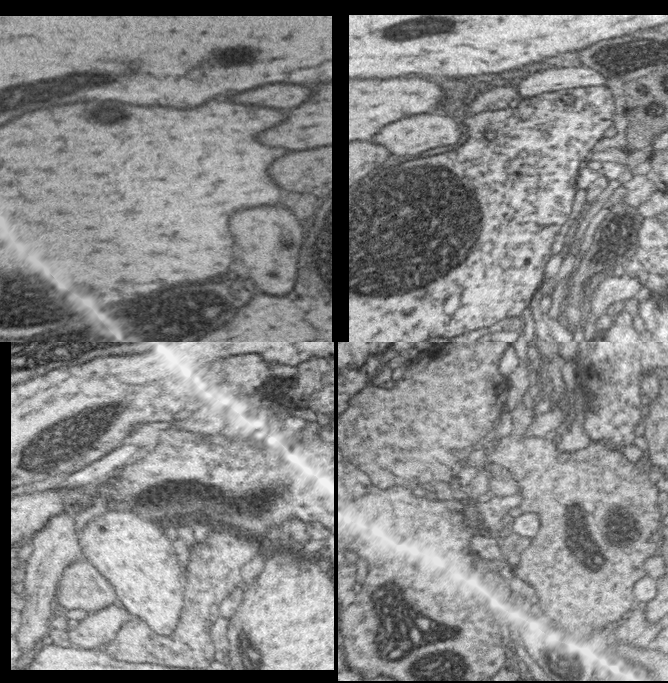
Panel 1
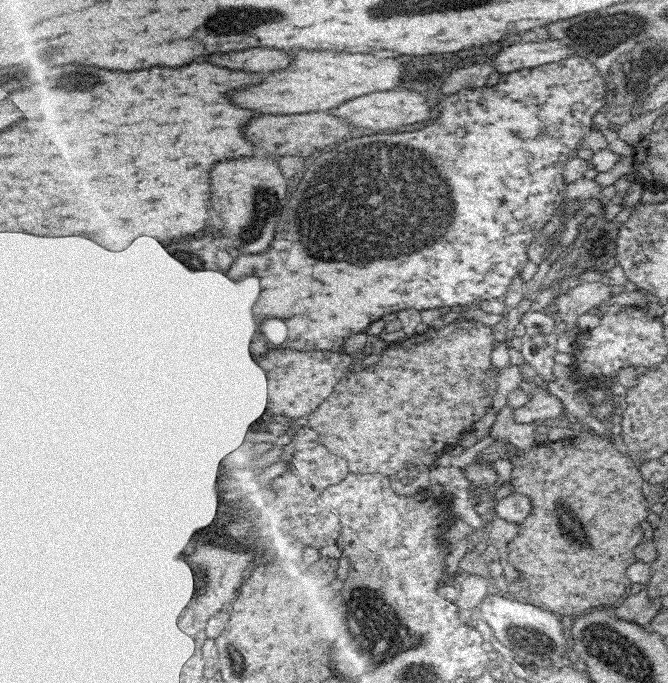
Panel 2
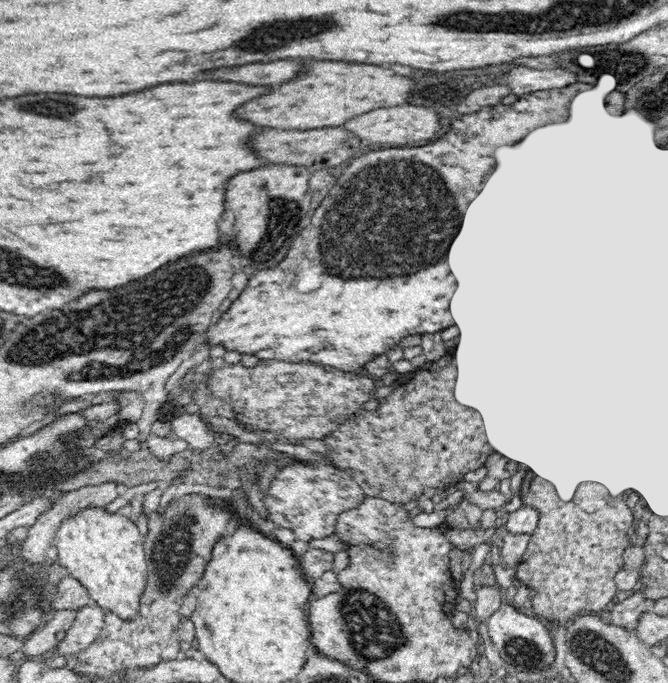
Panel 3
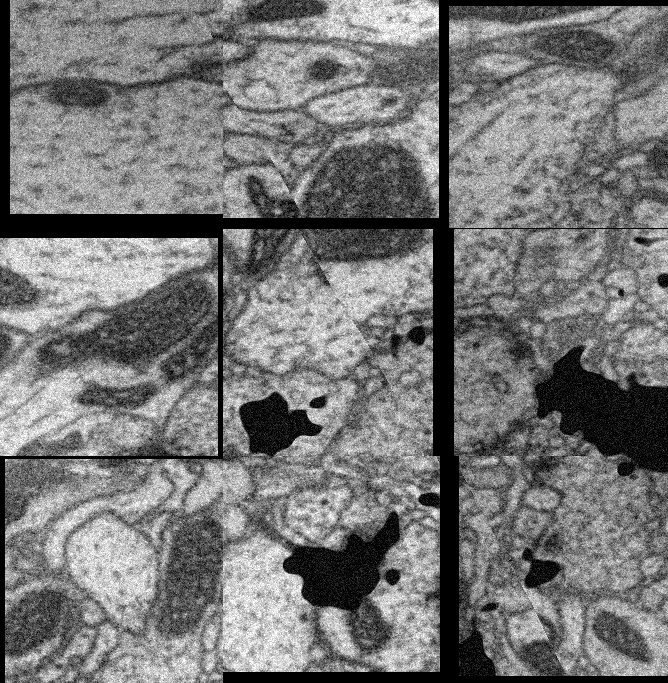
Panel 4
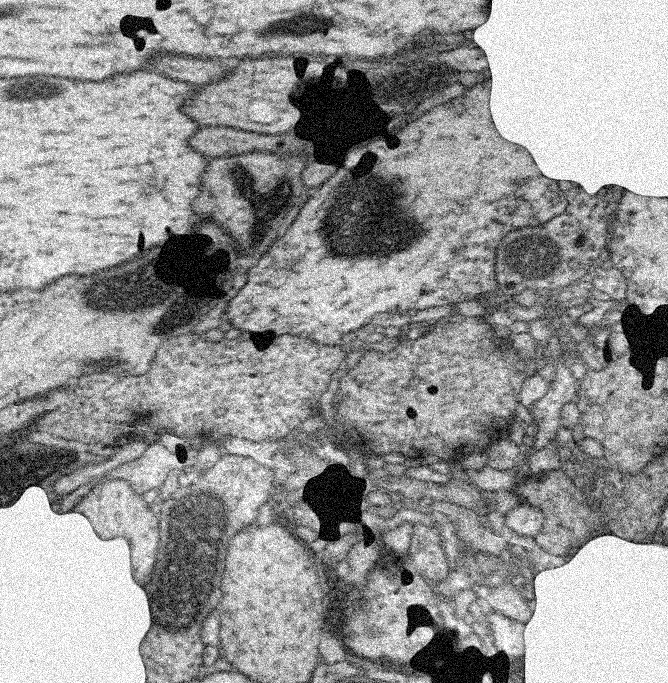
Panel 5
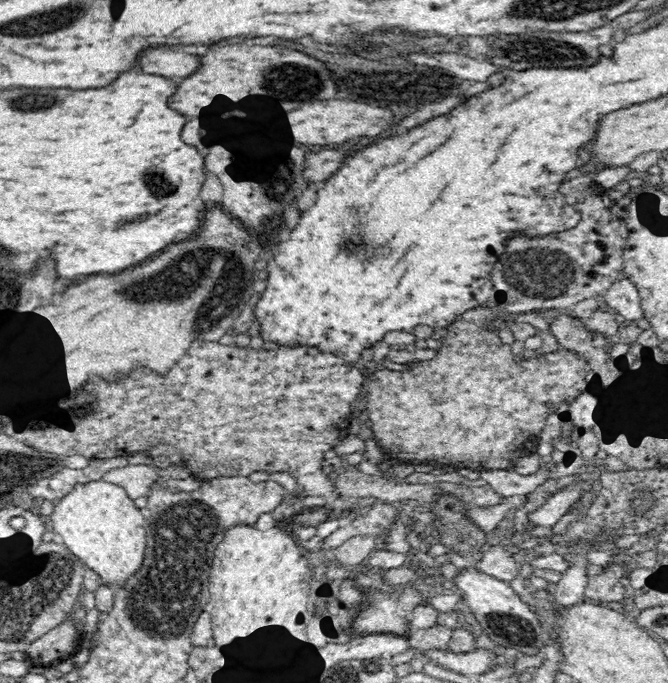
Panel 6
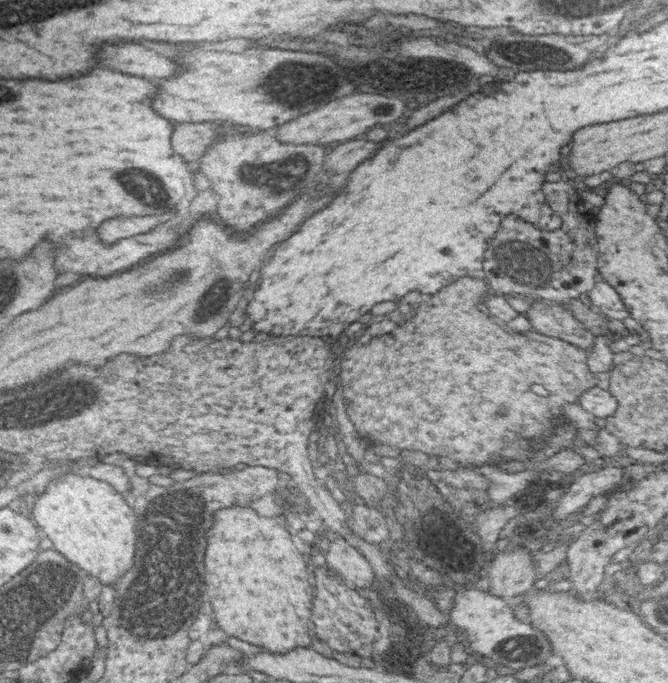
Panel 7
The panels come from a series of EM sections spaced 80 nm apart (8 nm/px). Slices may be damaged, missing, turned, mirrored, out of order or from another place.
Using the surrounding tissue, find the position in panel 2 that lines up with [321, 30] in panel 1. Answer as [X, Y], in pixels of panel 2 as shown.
[320, 0]

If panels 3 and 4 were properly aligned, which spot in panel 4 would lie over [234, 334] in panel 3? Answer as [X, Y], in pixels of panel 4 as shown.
[235, 353]

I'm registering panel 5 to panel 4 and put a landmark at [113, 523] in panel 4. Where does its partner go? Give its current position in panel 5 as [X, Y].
[119, 500]

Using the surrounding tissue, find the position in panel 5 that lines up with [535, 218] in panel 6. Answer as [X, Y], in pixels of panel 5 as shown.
[529, 203]

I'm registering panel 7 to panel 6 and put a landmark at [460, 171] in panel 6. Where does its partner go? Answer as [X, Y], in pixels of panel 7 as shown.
[473, 158]

